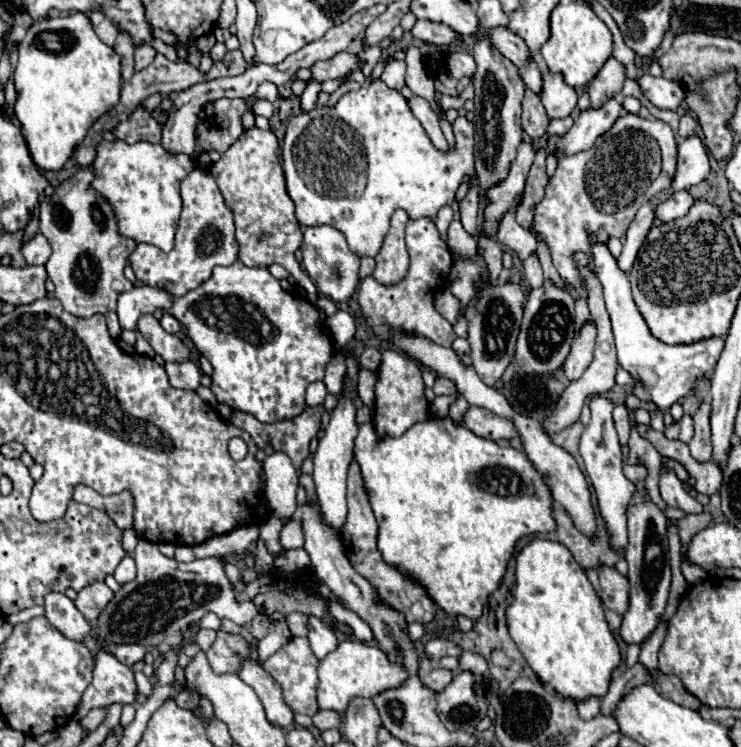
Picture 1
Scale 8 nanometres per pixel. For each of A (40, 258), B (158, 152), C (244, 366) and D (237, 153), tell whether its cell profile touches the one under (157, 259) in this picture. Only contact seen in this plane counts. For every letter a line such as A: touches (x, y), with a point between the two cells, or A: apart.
A: apart
B: touches (178, 218)
C: touches (192, 288)
D: touches (228, 210)

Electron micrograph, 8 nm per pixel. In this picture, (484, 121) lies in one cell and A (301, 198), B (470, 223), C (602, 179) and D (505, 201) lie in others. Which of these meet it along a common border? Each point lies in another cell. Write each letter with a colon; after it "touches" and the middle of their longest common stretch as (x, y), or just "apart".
A: touches (472, 150)
B: touches (478, 185)
C: apart
D: touches (509, 169)

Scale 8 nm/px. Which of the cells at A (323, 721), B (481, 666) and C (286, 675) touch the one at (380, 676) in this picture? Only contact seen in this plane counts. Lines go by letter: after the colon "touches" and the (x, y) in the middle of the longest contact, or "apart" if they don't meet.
A: touches (331, 709)
B: apart
C: touches (317, 685)

